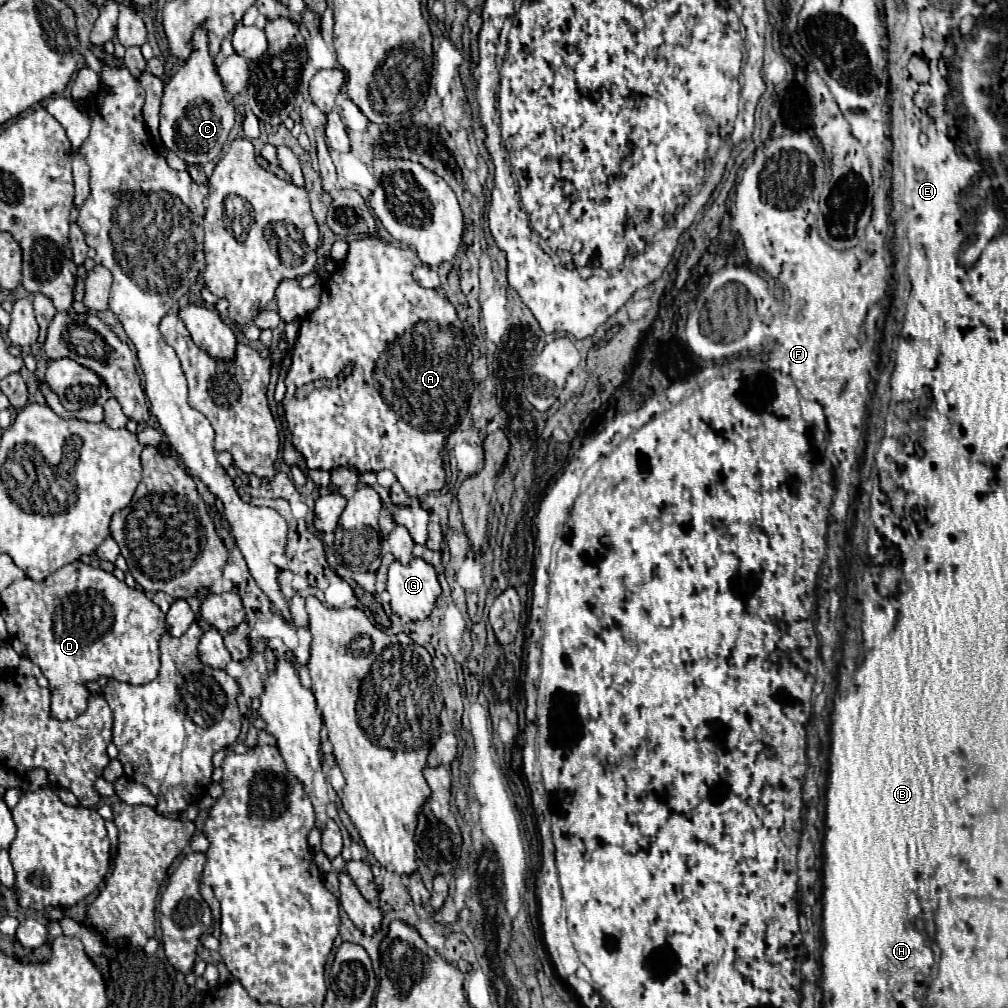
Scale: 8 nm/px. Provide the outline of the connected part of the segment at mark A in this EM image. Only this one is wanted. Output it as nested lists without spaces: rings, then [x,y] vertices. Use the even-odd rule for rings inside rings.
[[[360,237],[352,239],[348,249],[346,259],[340,263],[340,279],[324,281],[322,283],[322,297],[320,305],[302,321],[300,325],[300,335],[294,343],[292,349],[292,365],[286,375],[286,397],[284,397],[284,411],[286,411],[286,421],[288,429],[292,433],[292,443],[294,447],[304,455],[308,469],[322,469],[322,471],[332,471],[338,467],[348,467],[356,473],[366,473],[366,471],[382,471],[390,469],[404,491],[410,497],[422,497],[432,491],[440,491],[446,481],[446,473],[442,467],[442,449],[446,437],[456,429],[458,419],[460,419],[460,409],[468,405],[468,399],[474,391],[470,367],[466,361],[466,345],[464,345],[464,335],[462,335],[462,323],[456,315],[454,305],[442,297],[436,289],[424,289],[412,279],[412,271],[416,267],[416,253],[408,247],[402,245],[392,245],[392,243],[382,243],[378,237]]]

